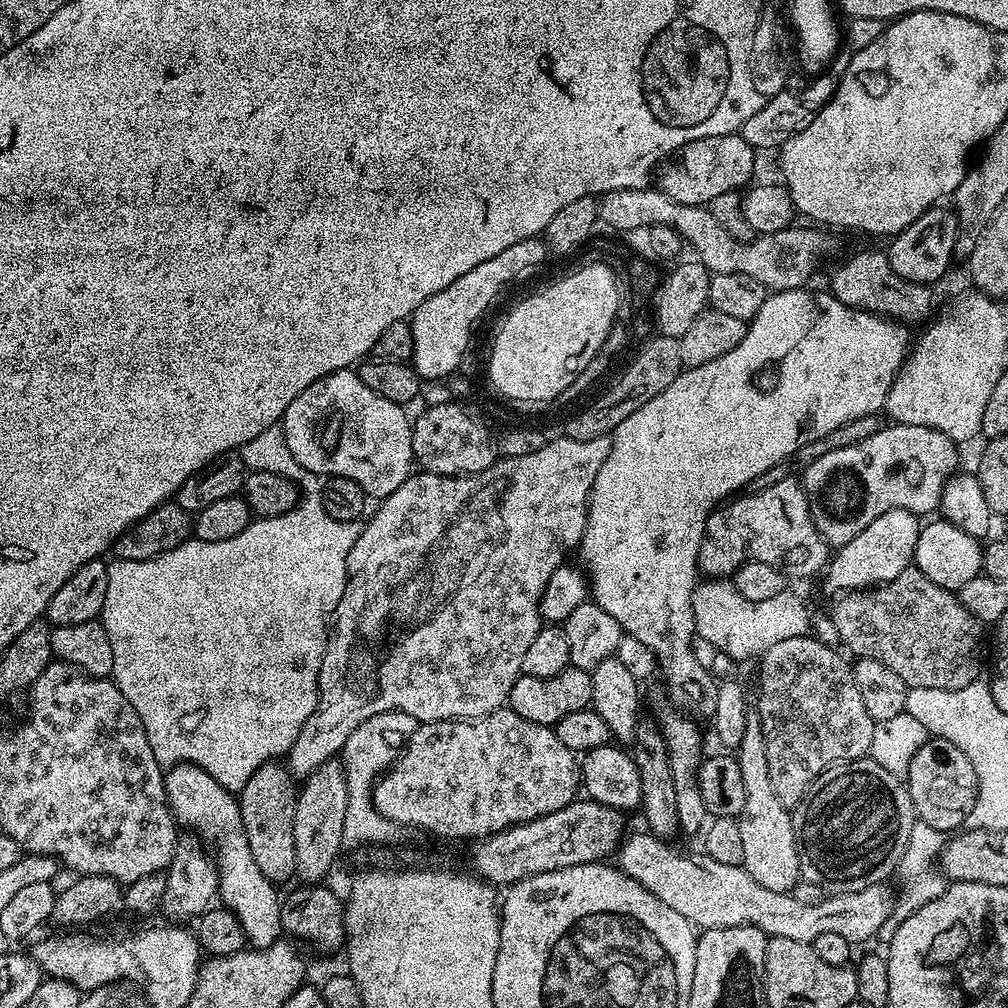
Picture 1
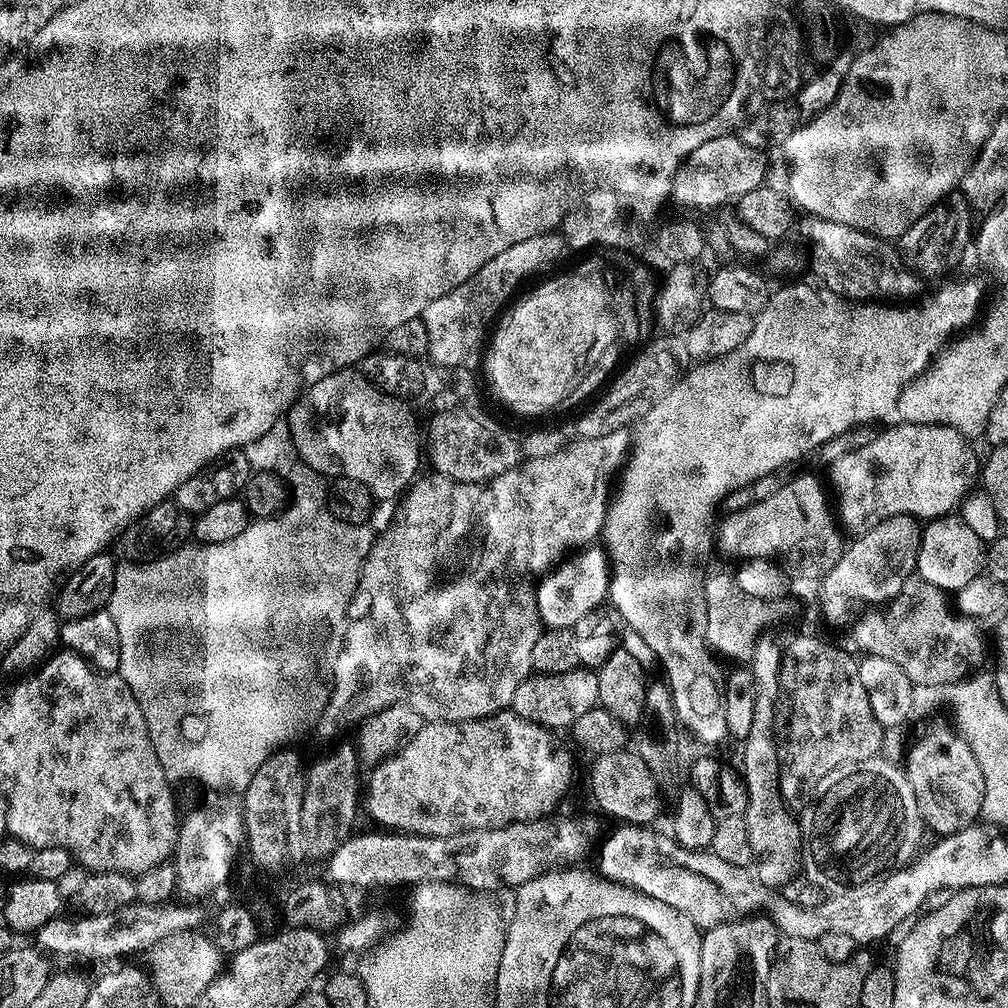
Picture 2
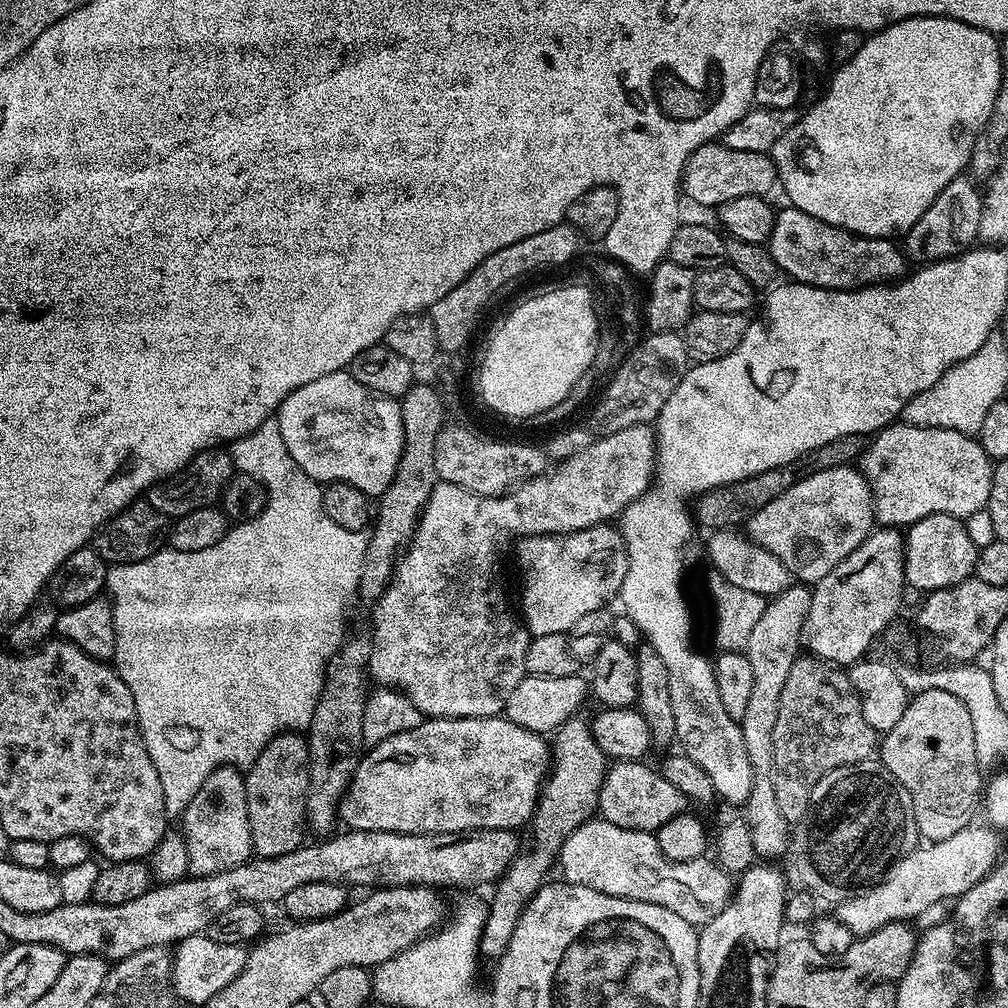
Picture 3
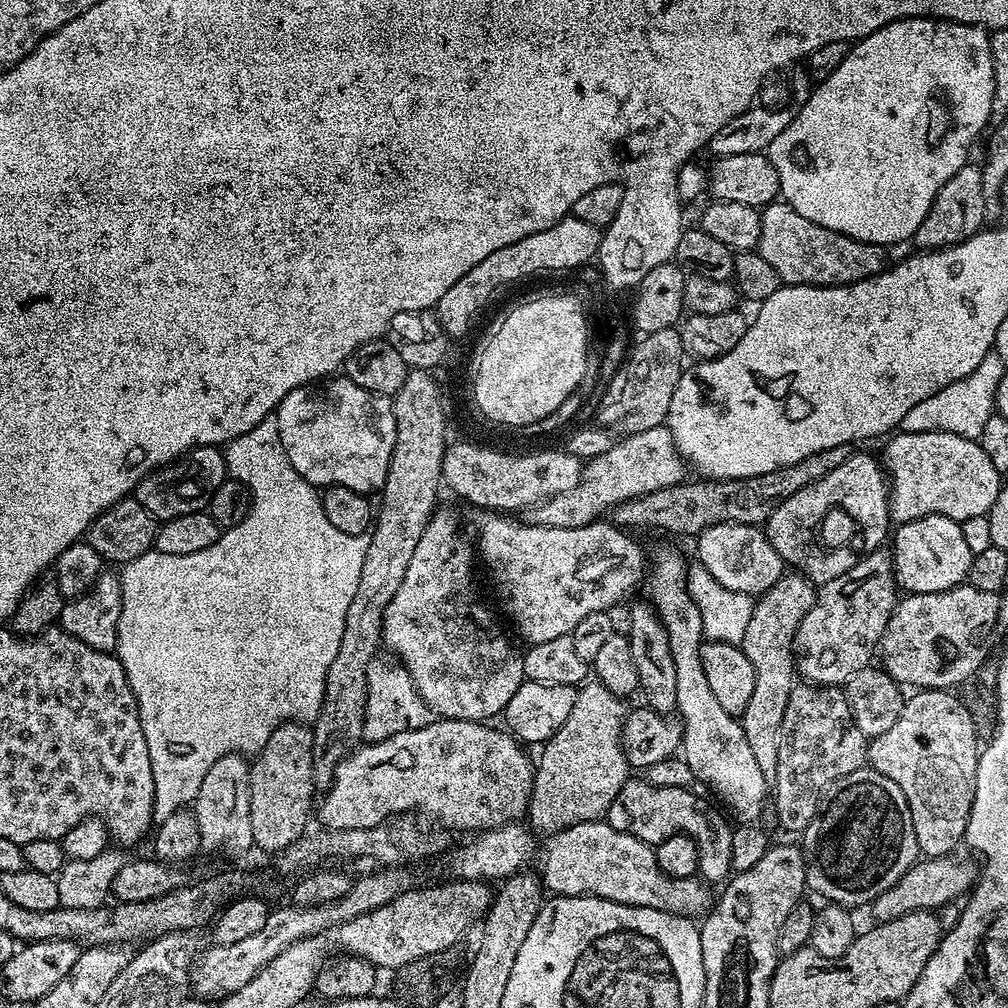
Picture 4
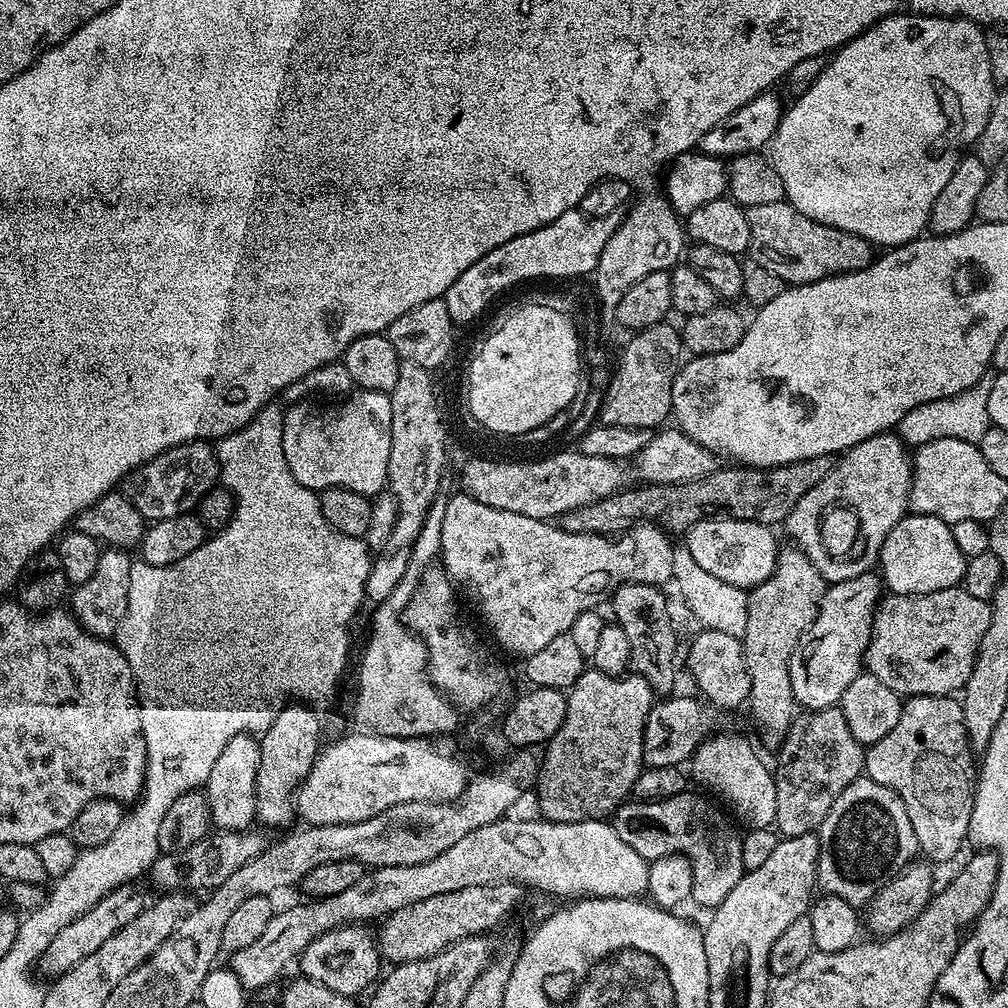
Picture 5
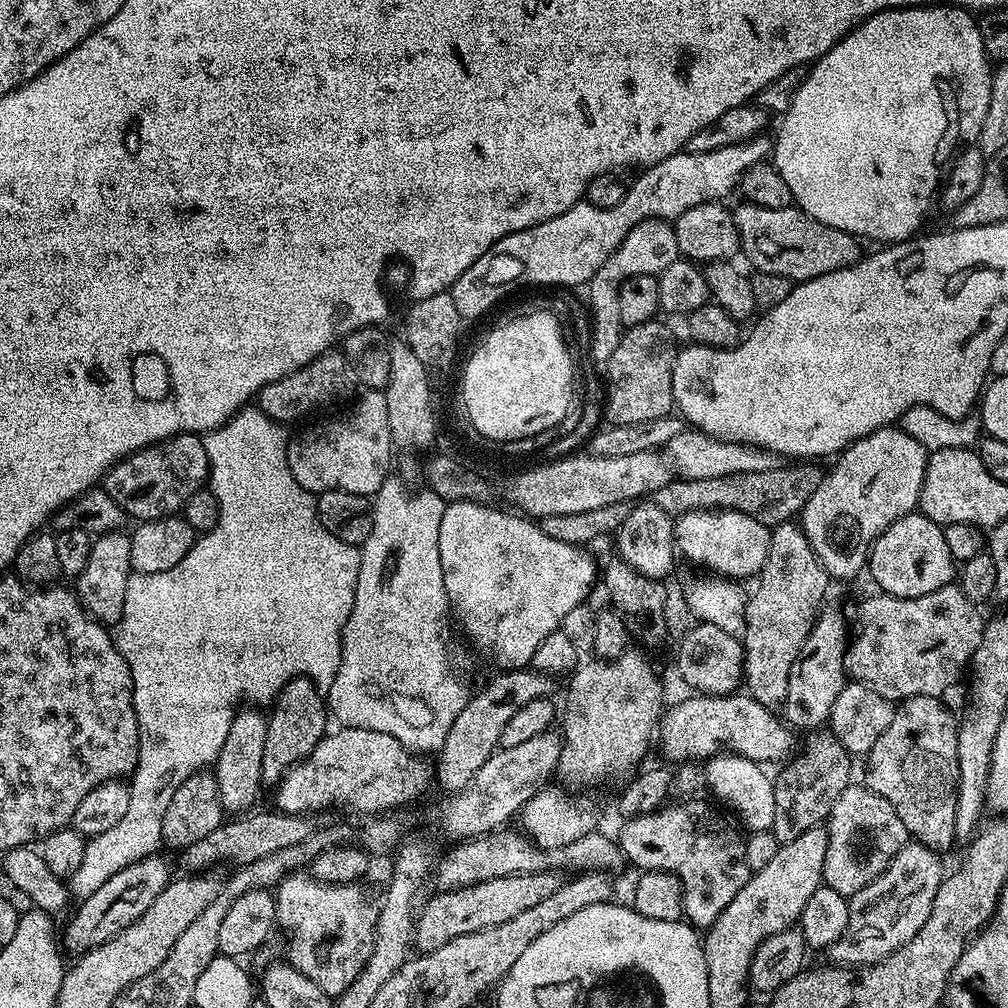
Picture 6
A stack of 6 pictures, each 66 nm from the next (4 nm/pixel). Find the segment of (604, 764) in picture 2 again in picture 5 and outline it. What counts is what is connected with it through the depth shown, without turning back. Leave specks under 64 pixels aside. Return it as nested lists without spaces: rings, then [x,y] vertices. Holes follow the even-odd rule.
[[[685,790],[665,800],[629,799],[620,805],[611,817],[612,829],[626,842],[626,846],[649,862],[679,854],[692,861],[692,895],[707,910],[715,910],[720,903],[738,886],[745,874],[742,862],[741,833],[728,828],[724,816],[715,808],[711,799],[691,796]]]

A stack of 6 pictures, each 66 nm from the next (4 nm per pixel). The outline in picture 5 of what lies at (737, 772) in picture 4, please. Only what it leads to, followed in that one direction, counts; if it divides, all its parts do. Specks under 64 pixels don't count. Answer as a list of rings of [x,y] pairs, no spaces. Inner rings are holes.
[[[732,732],[709,735],[696,747],[690,767],[691,779],[709,788],[717,801],[725,800],[732,807],[733,814],[744,823],[745,829],[773,827],[776,818],[776,781],[769,765],[767,768],[760,761],[750,741]]]

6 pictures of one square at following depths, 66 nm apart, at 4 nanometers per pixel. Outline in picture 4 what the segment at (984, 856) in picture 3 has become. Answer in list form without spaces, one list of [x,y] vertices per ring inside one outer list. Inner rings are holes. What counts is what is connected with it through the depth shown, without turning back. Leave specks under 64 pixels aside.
[[[949,854],[935,858],[924,858],[913,864],[897,884],[890,886],[890,890],[886,890],[878,899],[872,901],[870,911],[876,915],[875,919],[883,922],[911,912],[940,910],[943,904],[958,899],[960,895],[963,897],[973,887],[978,872],[977,869],[972,869],[970,861],[955,860],[956,858],[955,855]]]

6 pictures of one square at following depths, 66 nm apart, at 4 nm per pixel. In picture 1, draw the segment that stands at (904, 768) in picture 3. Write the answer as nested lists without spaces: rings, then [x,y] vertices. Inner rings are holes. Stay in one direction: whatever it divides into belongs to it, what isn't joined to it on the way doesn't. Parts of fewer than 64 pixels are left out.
[[[932,738],[914,754],[906,773],[906,787],[915,815],[934,830],[948,834],[967,821],[978,795],[978,778],[970,758],[958,746]]]

